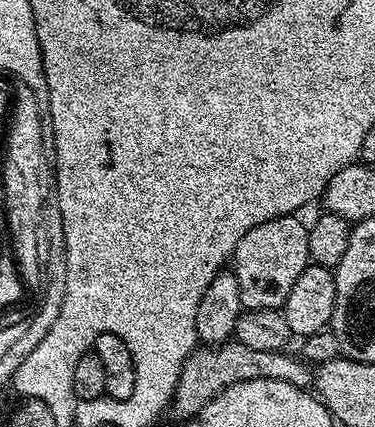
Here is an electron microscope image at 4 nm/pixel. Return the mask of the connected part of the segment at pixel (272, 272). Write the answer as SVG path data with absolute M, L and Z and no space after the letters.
M291 215L265 221L260 223L260 227L252 227L252 231L248 231L244 239L240 239L232 258L232 271L236 275L236 283L240 283L240 299L246 309L281 309L300 271L304 271L311 264L308 255L308 228L305 224L301 225L298 219Z

